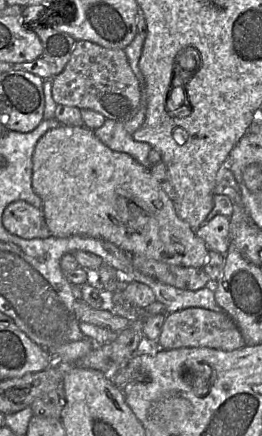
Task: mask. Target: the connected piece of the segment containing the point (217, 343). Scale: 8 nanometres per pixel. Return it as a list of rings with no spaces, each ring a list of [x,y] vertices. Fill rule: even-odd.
[[[200,307],[185,308],[166,314],[157,341],[162,350],[206,347],[223,351],[233,351],[246,345],[238,326],[227,313],[214,312]]]

